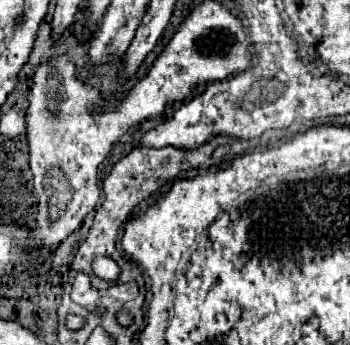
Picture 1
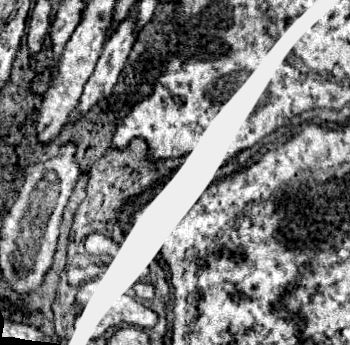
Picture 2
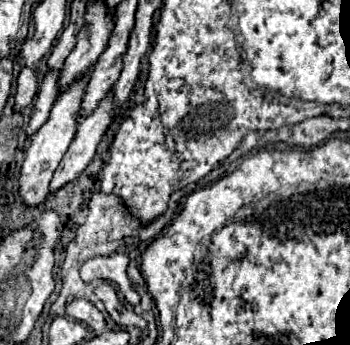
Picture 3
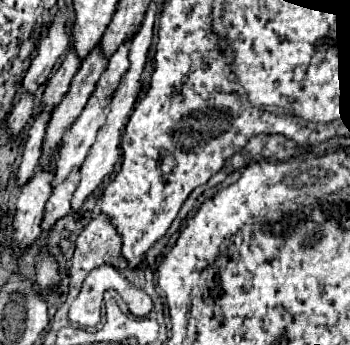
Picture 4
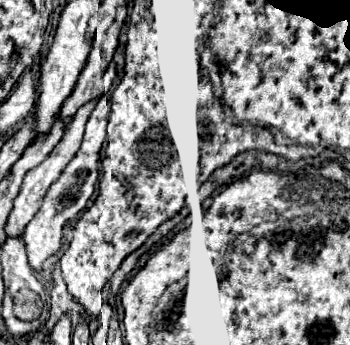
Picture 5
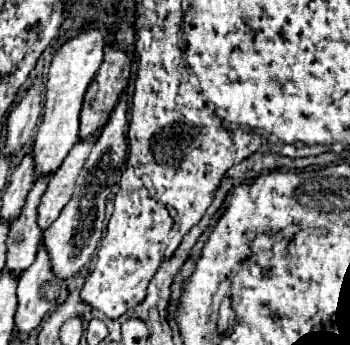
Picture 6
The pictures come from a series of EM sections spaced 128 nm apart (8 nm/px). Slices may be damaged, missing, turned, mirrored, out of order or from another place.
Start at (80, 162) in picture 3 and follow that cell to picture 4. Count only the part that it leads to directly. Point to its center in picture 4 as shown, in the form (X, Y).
(58, 206)

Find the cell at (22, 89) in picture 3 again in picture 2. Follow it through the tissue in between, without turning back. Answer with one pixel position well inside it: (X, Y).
(39, 24)

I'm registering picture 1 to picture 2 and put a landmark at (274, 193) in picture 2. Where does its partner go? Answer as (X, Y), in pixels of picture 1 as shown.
(255, 198)

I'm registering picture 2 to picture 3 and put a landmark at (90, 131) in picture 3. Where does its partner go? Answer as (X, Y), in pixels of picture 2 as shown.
(91, 107)

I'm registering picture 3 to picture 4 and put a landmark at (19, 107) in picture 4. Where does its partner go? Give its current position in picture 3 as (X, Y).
(9, 113)

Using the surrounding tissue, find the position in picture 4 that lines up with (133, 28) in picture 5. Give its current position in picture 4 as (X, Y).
(156, 21)

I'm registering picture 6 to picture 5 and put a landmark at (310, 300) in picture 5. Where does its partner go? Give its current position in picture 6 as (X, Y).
(316, 293)

